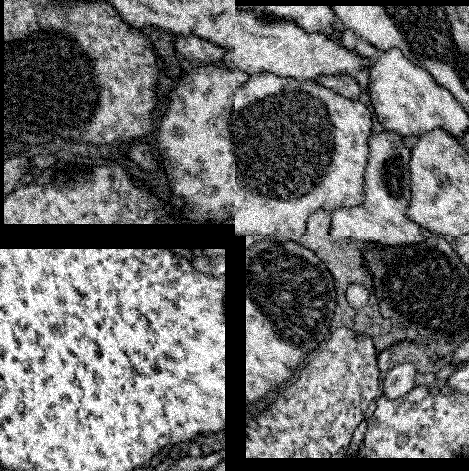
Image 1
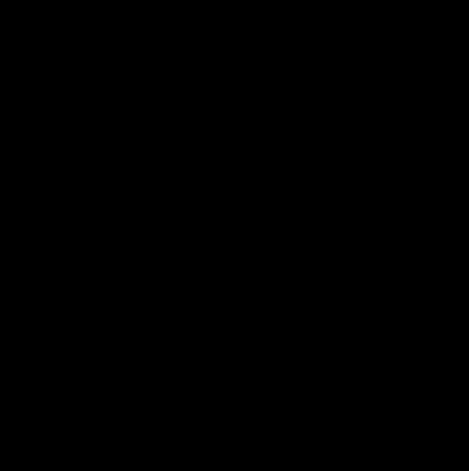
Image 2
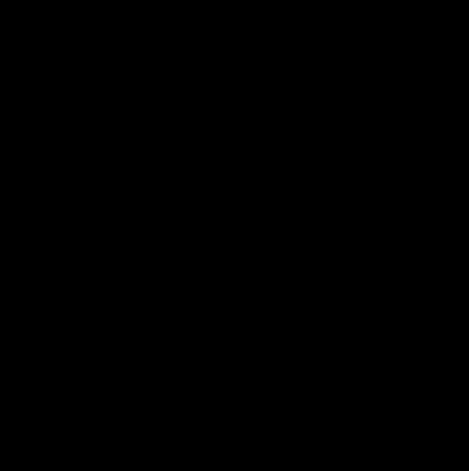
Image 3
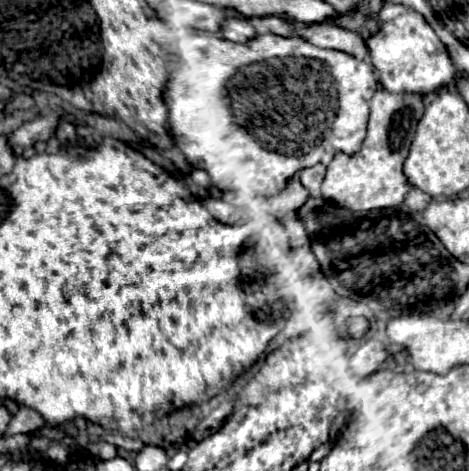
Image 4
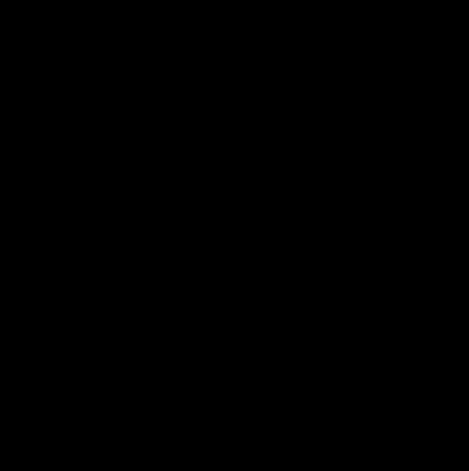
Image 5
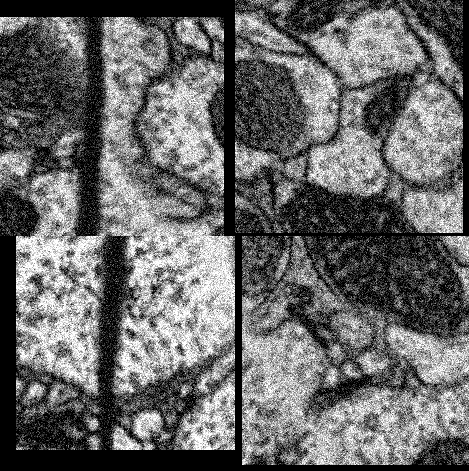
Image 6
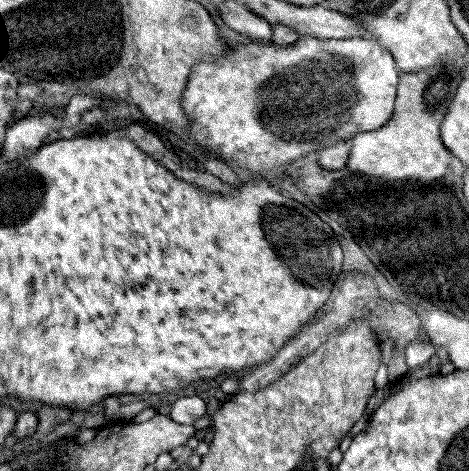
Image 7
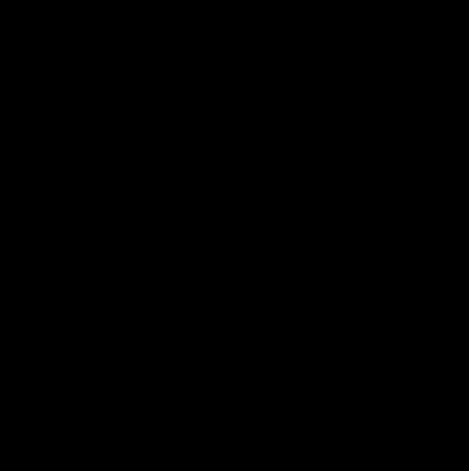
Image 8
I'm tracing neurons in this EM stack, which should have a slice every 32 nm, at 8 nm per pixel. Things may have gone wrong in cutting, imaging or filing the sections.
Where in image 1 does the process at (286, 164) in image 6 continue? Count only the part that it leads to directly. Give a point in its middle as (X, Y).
(319, 223)

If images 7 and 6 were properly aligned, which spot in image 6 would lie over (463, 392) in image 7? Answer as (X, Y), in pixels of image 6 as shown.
(431, 409)

